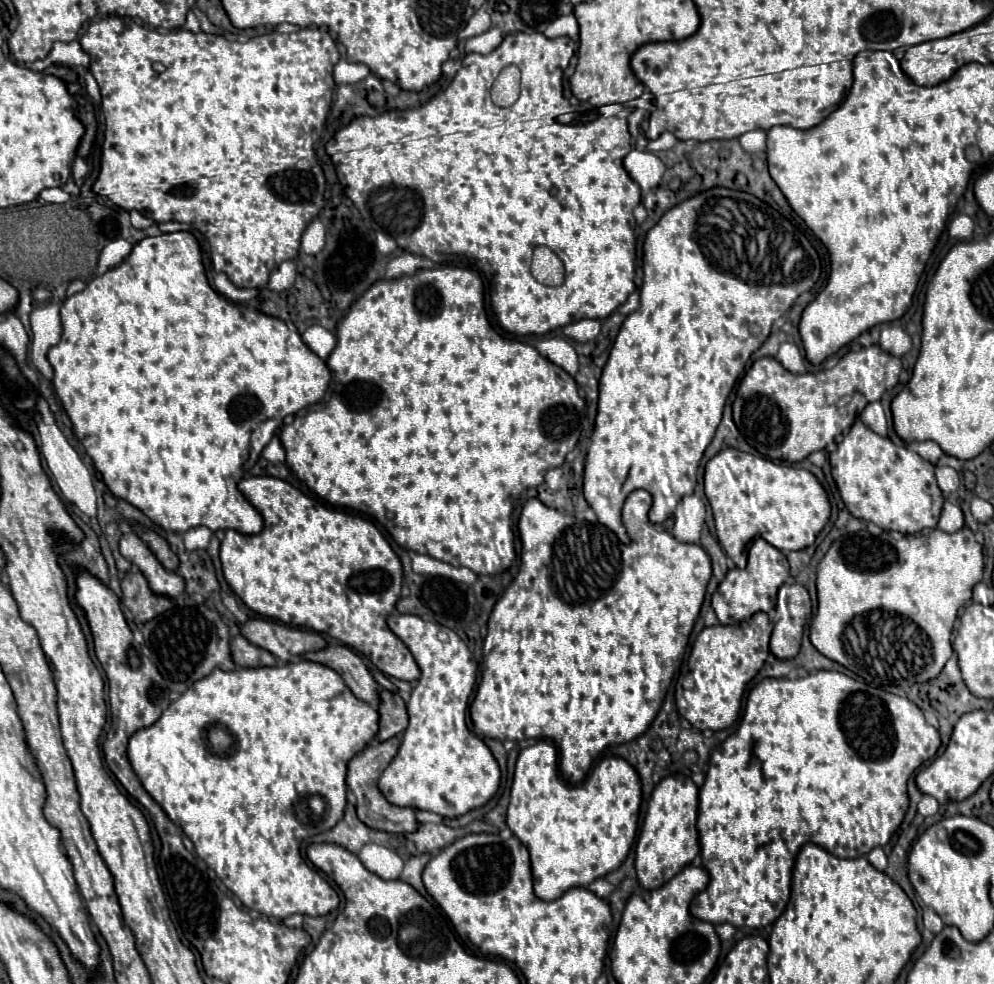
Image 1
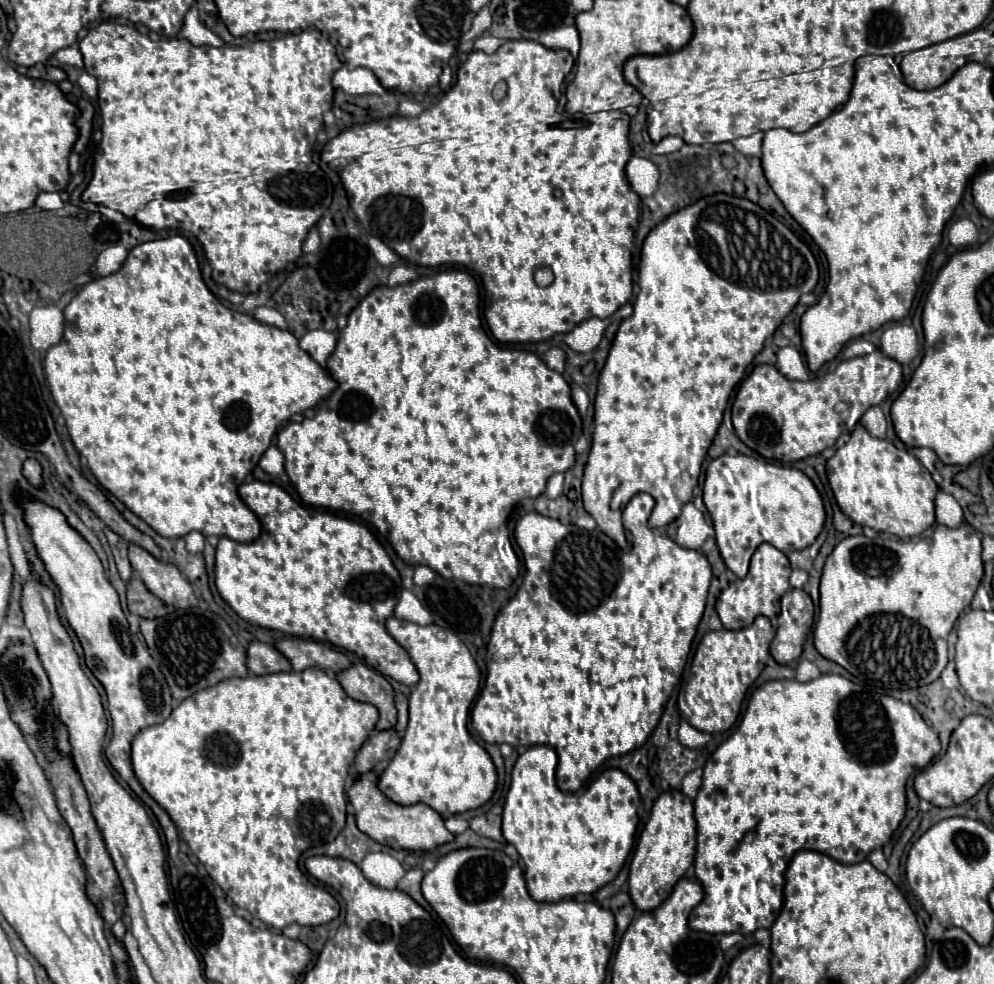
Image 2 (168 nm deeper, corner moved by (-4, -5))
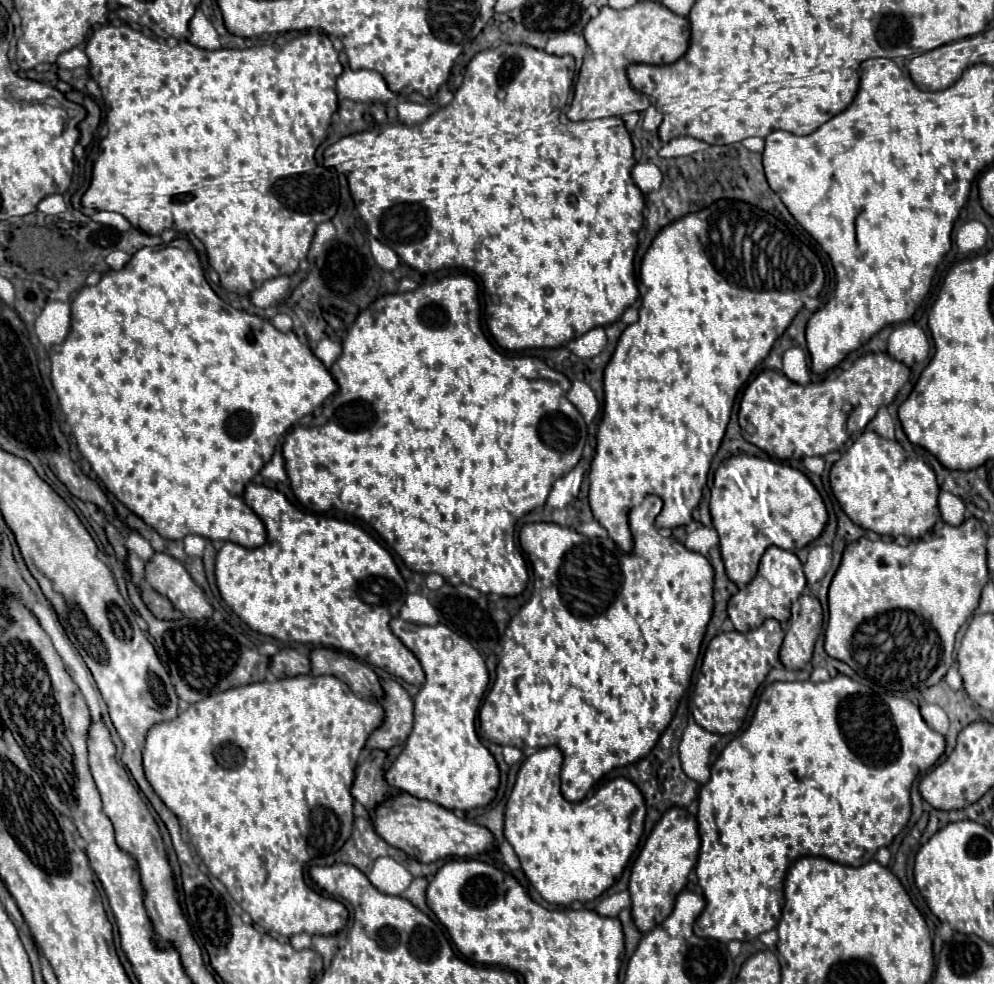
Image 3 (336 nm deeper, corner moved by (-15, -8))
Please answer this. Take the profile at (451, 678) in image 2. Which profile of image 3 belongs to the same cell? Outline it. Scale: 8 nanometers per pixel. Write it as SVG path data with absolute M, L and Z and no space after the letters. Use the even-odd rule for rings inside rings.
M392 618L390 628L420 660L426 682L414 698L414 730L402 754L388 768L386 782L448 810L472 810L490 804L500 786L500 770L490 750L476 736L476 714L489 683L484 658L468 640L444 624L418 626Z

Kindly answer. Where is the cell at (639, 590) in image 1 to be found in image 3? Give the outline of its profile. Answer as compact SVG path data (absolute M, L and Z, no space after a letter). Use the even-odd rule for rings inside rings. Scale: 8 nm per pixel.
M646 496L644 502L628 512L630 532L633 538L633 549L630 554L624 554L616 548L616 552L608 550L604 540L588 538L584 534L578 534L576 530L552 524L552 522L530 522L524 524L520 530L520 546L528 554L528 560L534 568L534 589L532 598L528 604L520 608L520 612L512 618L512 624L504 632L501 640L502 657L496 668L496 682L486 696L482 708L480 708L480 730L484 732L484 738L500 744L500 746L516 746L516 748L542 748L542 746L556 746L564 754L562 764L562 794L570 802L582 800L588 790L612 768L632 764L644 756L648 756L648 750L656 746L658 738L670 724L678 700L691 685L692 670L700 652L700 644L706 632L706 626L712 616L714 598L712 598L712 586L714 586L714 568L712 564L698 552L688 550L684 544L672 537L670 529L657 529L654 526L654 518L658 516L663 501L658 496Z

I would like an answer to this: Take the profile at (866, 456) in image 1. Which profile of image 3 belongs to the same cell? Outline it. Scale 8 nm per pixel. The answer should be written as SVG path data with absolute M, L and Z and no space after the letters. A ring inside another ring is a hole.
M864 430L856 438L856 442L842 454L842 458L832 466L830 486L842 510L848 514L848 518L854 524L862 526L864 530L874 530L880 536L922 538L940 520L940 510L938 510L940 486L936 482L934 470L922 458L908 454L896 440L886 440L878 436L874 430Z

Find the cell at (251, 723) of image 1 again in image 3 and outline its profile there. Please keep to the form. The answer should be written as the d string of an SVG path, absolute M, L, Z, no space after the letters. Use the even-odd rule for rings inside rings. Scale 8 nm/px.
M308 674L308 676L280 678L276 682L258 682L258 684L238 686L238 688L230 688L230 690L212 694L212 696L192 704L186 712L178 714L176 720L168 722L168 724L152 726L146 734L146 744L144 744L142 750L143 769L146 772L148 782L154 788L154 792L162 798L162 802L178 816L180 824L186 828L198 856L208 866L210 874L216 876L226 886L230 896L238 902L238 906L244 912L250 914L254 924L262 926L268 932L274 930L274 932L284 934L284 936L294 936L294 934L300 934L300 932L328 936L328 934L336 934L338 930L344 928L344 924L348 920L348 910L340 900L326 898L326 896L318 894L316 890L312 890L304 882L302 866L308 860L312 860L314 856L332 854L332 852L340 850L344 846L344 842L350 838L352 822L354 822L354 814L352 814L354 798L350 794L350 786L354 782L354 770L358 766L358 758L360 758L360 752L366 746L368 736L382 722L384 722L384 708L380 704L372 702L372 700L356 696L336 676L310 676Z

